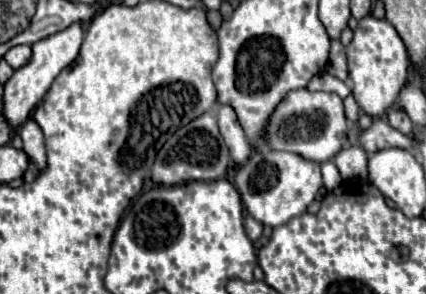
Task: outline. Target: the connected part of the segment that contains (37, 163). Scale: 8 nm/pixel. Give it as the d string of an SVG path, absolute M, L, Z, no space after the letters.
M29 118L21 126L19 136L23 138L23 150L31 158L23 180L33 182L47 168L47 152L45 152L45 142L43 142L43 130L39 128L39 124L33 118Z

